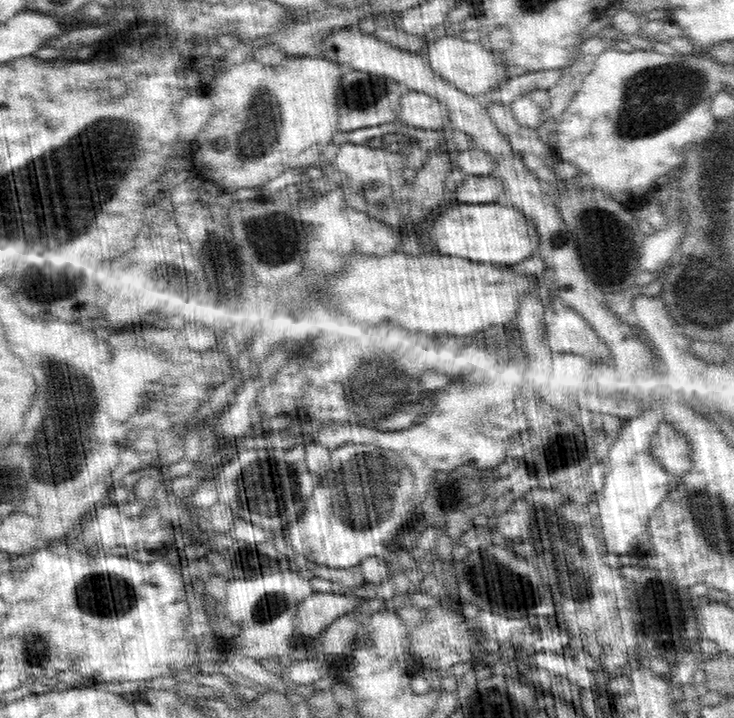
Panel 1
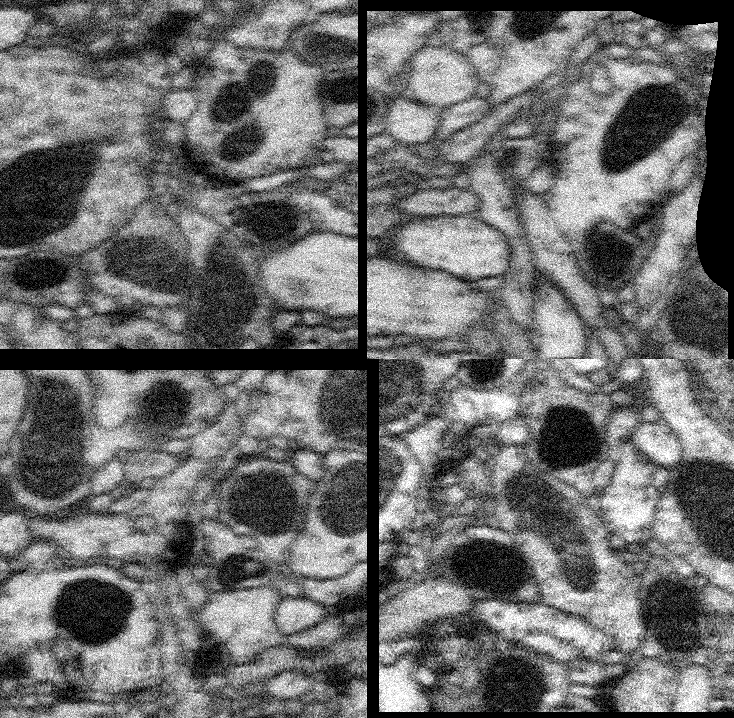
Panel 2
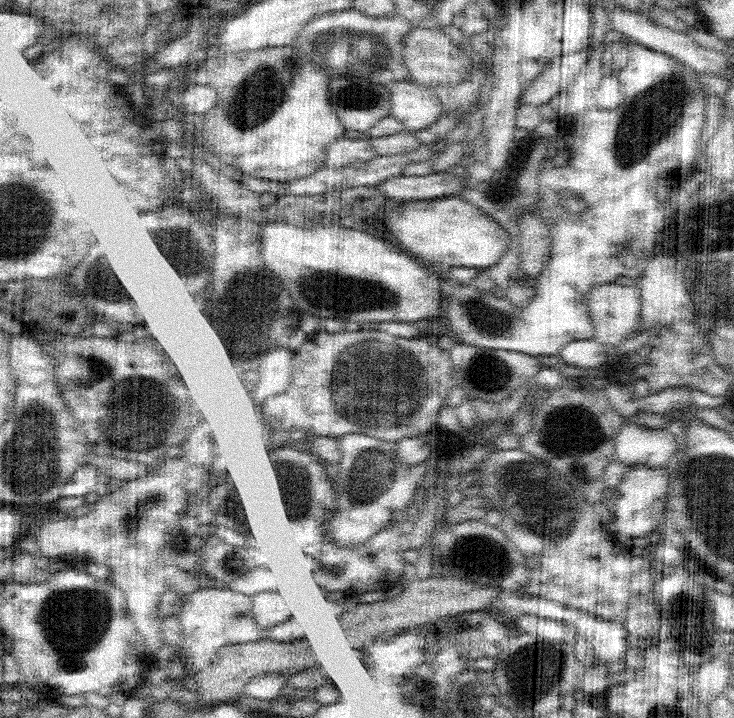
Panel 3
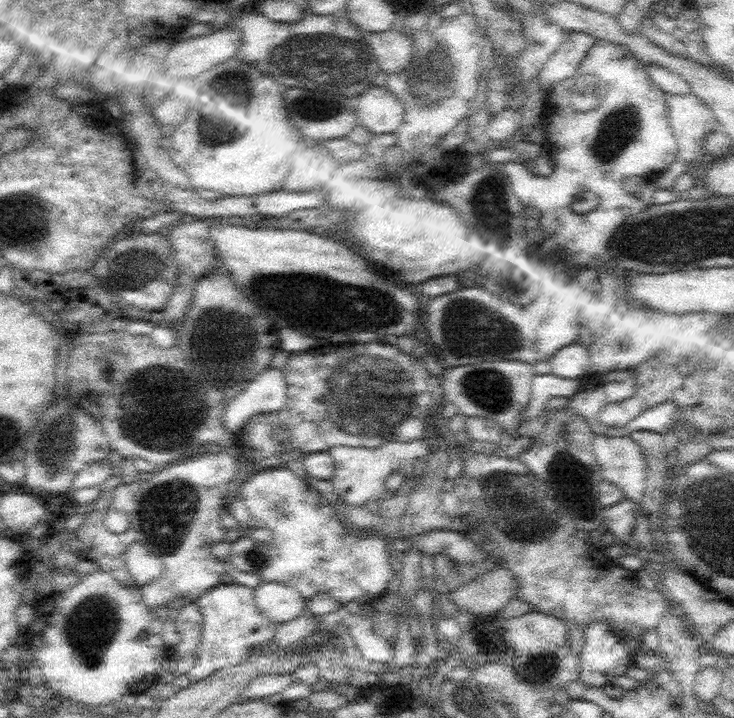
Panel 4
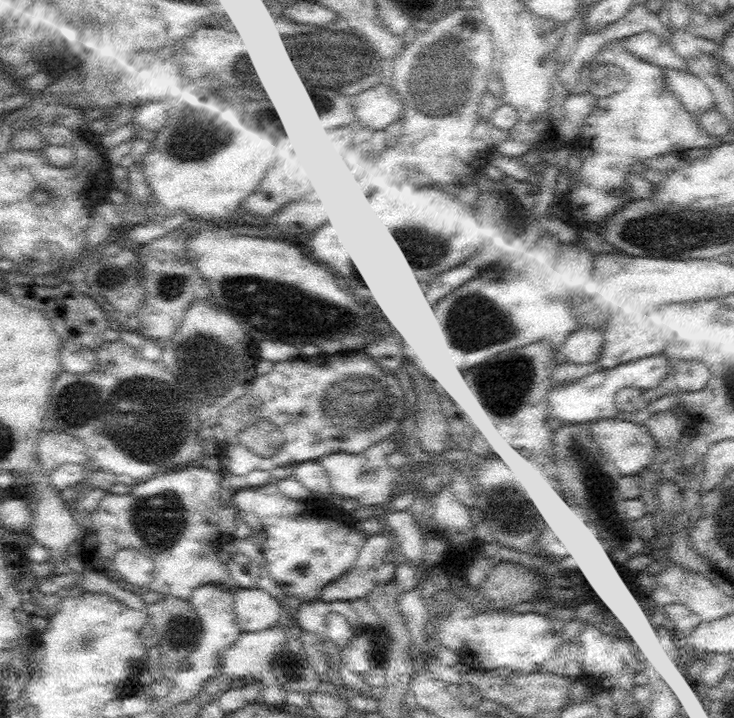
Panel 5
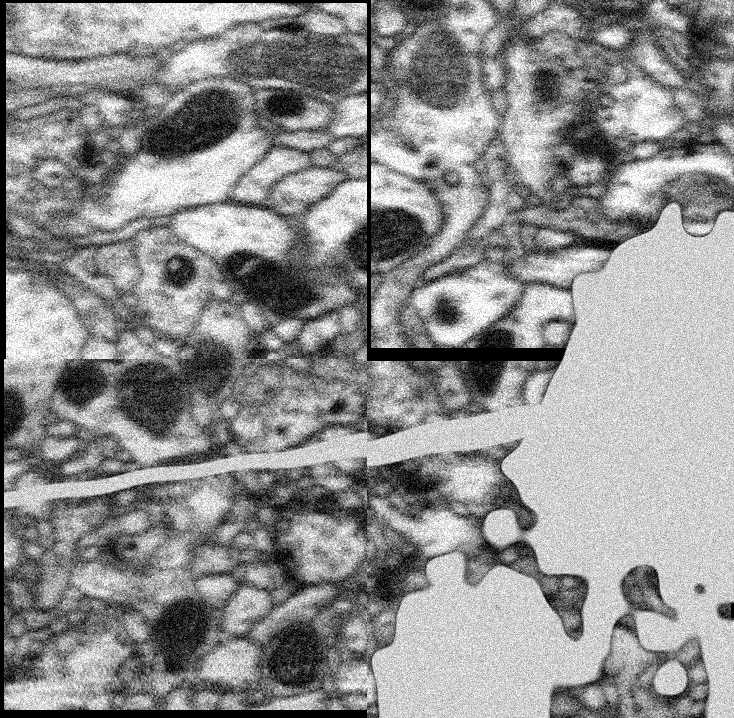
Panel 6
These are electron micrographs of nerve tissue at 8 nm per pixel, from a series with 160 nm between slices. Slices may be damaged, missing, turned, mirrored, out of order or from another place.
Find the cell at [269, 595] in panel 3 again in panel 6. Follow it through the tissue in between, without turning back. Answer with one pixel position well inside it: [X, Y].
[249, 605]

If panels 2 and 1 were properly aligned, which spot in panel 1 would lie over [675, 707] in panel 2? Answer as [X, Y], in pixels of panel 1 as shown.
[671, 715]

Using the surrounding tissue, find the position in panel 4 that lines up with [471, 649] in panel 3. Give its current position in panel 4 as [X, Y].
[465, 659]

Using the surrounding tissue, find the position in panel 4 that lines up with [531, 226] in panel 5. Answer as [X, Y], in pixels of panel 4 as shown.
[510, 241]

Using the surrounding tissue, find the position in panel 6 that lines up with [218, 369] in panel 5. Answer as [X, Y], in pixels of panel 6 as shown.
[229, 351]

